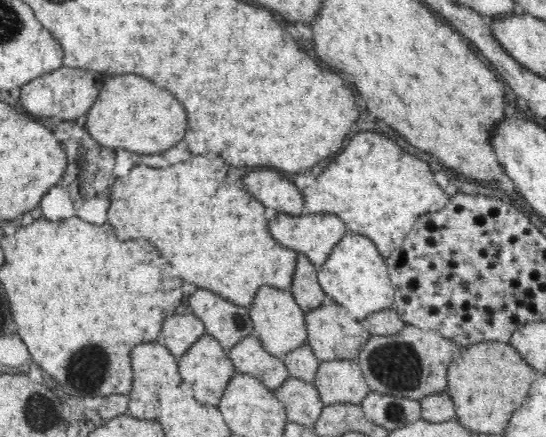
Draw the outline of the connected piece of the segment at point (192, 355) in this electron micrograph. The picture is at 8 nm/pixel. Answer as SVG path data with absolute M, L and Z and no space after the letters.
M207 333L199 337L185 355L177 358L177 368L182 381L191 386L191 393L195 399L208 406L219 405L223 391L227 389L227 383L236 372L228 352L217 339Z

